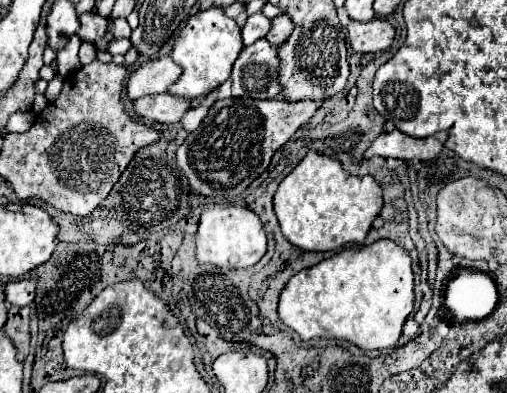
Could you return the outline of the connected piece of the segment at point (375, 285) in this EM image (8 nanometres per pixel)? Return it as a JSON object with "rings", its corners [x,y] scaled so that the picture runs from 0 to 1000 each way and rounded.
{"rings":[[[750,608],[730,623],[686,628],[619,679],[584,695],[552,746],[548,802],[560,827],[580,837],[600,868],[619,858],[682,863],[718,893],[761,888],[785,873],[793,827],[817,791],[817,690],[805,639],[773,608]]]}

